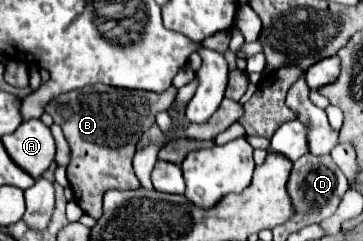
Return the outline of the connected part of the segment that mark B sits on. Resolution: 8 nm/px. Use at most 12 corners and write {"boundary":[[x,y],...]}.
{"boundary":[[85,86],[49,112],[67,178],[95,220],[103,194],[141,188],[131,160],[163,94]]}

